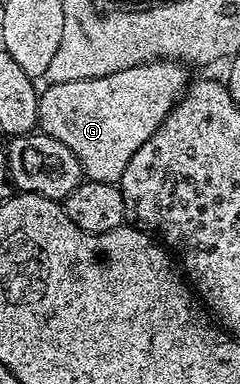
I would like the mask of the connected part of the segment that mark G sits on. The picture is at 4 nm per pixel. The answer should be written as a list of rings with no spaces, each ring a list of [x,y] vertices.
[[[160,59],[113,75],[47,85],[39,93],[38,128],[77,155],[86,180],[118,185],[129,159],[187,92],[189,76],[183,69],[174,59]]]

